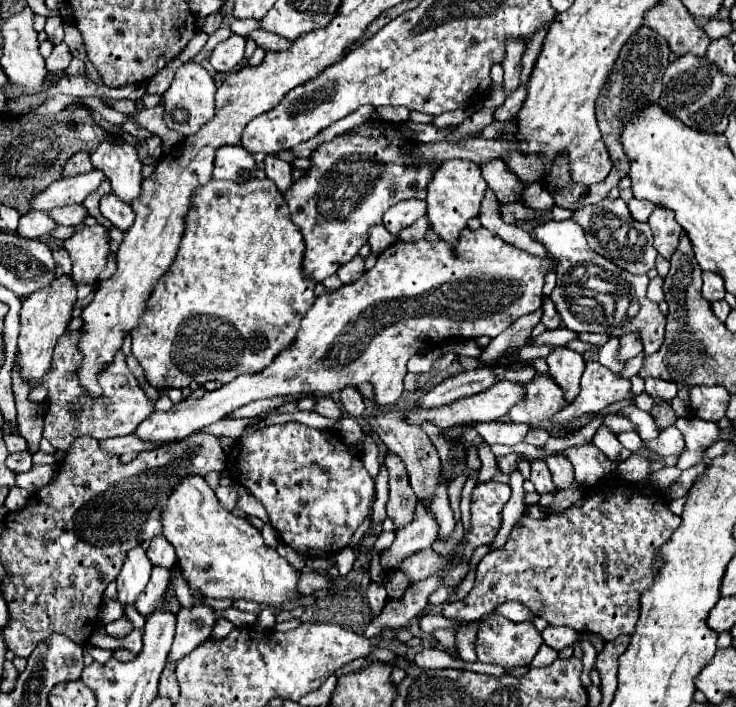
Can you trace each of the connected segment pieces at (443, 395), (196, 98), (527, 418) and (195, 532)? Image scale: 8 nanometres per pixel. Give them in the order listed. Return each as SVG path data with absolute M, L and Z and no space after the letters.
M481 368L473 372L461 372L453 378L447 378L439 386L435 386L431 392L427 392L417 406L421 408L437 408L443 404L449 404L453 400L459 400L463 396L473 396L481 390L487 390L491 384L495 384L497 378L491 372L491 368Z
M195 62L183 64L175 72L171 86L161 96L163 104L165 104L165 112L163 112L165 124L183 136L195 134L215 114L215 92L217 92L217 86L215 86L211 74L201 64L195 64Z
M535 376L533 382L523 384L527 394L525 398L515 404L509 410L511 422L525 422L537 428L547 430L555 438L565 438L569 434L561 432L561 424L549 422L553 414L563 410L567 406L567 400L563 398L563 390L551 380L551 376Z
M191 474L173 486L169 502L161 512L163 536L175 546L177 566L191 590L207 598L253 600L257 604L283 604L301 598L297 594L297 572L285 558L263 542L263 536L245 518L225 510L203 476Z

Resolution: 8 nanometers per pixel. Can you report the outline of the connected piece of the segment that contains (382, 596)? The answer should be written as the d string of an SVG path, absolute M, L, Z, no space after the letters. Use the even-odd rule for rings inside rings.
M371 581L367 589L367 600L372 618L377 617L388 599L387 591L380 582Z

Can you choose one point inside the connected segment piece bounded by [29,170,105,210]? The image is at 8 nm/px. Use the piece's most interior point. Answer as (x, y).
(74, 190)

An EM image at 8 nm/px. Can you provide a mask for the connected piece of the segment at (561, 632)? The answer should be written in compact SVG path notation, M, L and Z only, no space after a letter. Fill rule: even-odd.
M547 626L543 632L543 644L551 646L553 650L563 650L567 646L573 646L573 642L577 640L577 632L569 630L569 628L557 628L557 626Z

